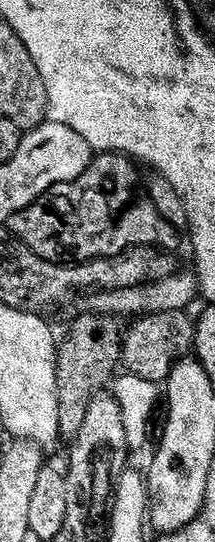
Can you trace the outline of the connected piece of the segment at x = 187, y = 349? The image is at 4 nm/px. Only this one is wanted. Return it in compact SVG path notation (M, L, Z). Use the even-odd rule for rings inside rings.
M164 311L147 313L139 316L130 325L130 330L122 333L122 359L127 374L140 376L142 379L165 383L170 380L174 364L187 356L194 348L193 316L186 311Z

